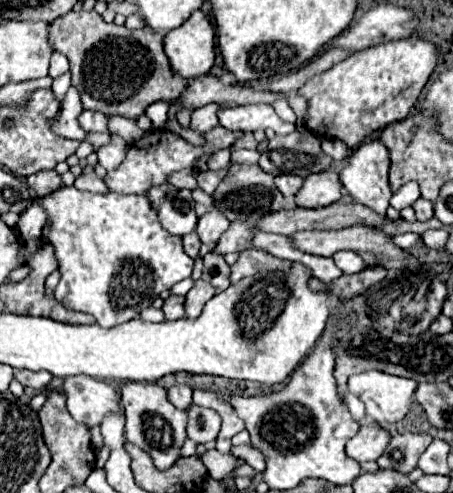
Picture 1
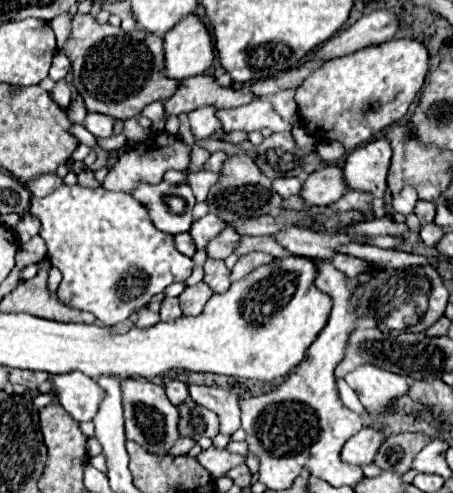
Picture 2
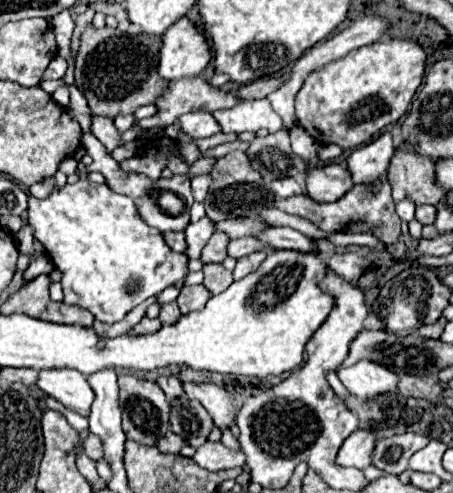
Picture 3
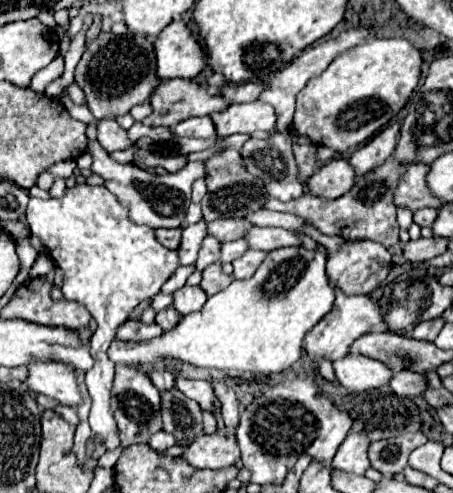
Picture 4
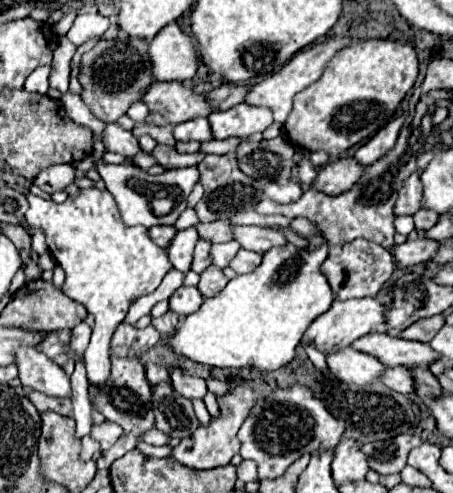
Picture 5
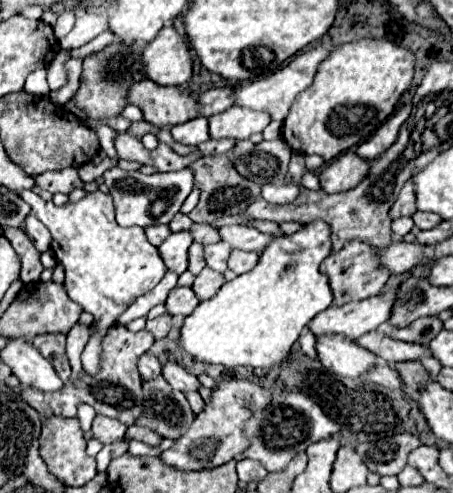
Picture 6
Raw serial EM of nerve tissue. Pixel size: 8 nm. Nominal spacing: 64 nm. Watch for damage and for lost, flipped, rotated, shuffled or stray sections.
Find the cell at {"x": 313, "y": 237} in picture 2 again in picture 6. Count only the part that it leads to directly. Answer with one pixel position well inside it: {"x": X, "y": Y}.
{"x": 244, "y": 238}

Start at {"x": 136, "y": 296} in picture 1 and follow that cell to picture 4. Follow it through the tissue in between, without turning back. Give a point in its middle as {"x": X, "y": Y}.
{"x": 110, "y": 265}

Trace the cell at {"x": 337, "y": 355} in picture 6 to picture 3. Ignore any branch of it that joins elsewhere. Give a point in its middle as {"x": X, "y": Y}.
{"x": 366, "y": 380}

